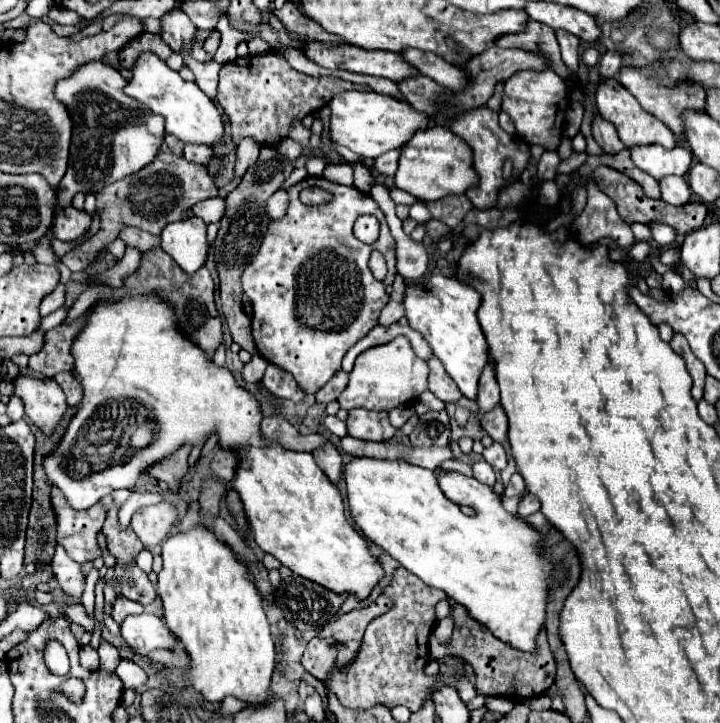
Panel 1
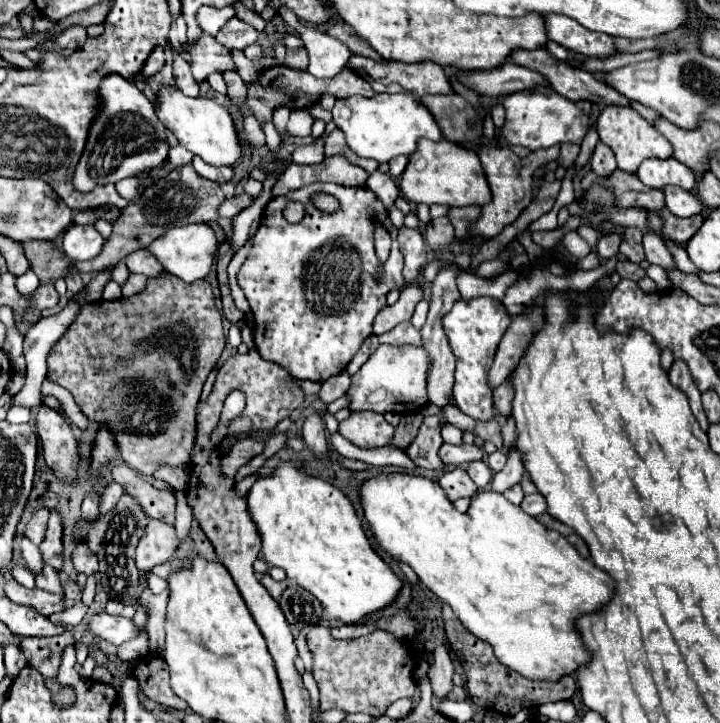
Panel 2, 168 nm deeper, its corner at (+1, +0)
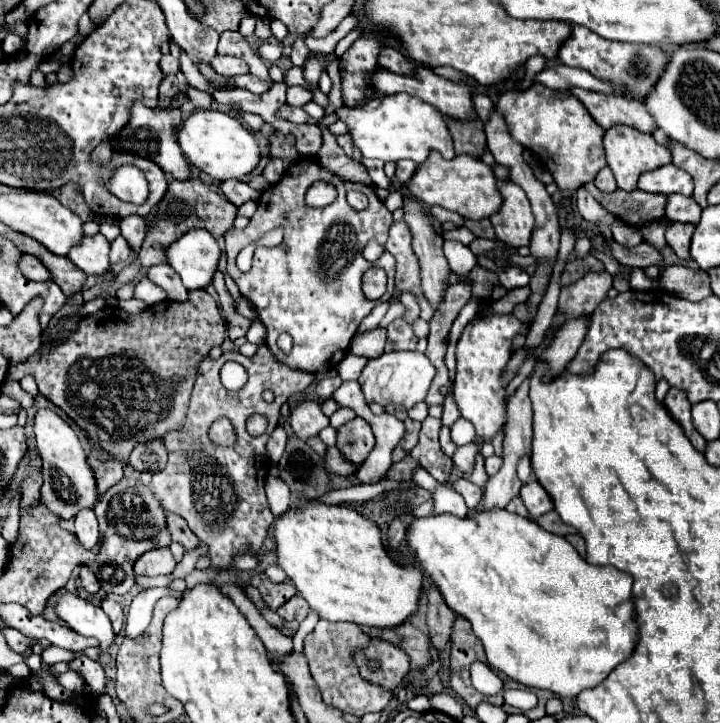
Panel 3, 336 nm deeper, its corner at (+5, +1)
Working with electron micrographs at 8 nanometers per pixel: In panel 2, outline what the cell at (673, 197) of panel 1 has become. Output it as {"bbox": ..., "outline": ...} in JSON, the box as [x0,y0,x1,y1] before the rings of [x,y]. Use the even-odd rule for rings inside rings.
{"bbox":[665,186,703,218],"outline":[[[665,186],[665,200],[667,200],[667,210],[679,218],[687,218],[687,216],[695,216],[701,214],[703,204],[701,200],[687,190],[681,190],[679,186]]]}

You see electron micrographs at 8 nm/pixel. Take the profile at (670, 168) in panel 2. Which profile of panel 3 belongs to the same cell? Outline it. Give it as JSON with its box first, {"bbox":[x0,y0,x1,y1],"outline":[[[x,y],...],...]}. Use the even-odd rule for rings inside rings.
{"bbox":[637,163,693,195],"outline":[[[669,163],[661,169],[647,171],[639,177],[637,187],[647,193],[681,193],[681,195],[693,195],[693,179],[689,173],[679,169],[677,165]]]}

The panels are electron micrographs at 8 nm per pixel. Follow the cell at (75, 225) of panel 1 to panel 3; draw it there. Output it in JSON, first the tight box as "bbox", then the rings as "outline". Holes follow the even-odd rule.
{"bbox":[67,233,109,275],"outline":[[[97,233],[93,237],[83,237],[83,241],[79,241],[77,245],[71,247],[69,255],[67,255],[79,269],[83,269],[85,273],[91,275],[99,275],[103,271],[107,271],[109,265],[109,241]]]}

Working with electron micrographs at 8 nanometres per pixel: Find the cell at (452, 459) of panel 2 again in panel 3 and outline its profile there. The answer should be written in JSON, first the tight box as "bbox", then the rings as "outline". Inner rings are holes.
{"bbox":[441,427,457,457],"outline":[[[441,427],[441,451],[447,457],[453,457],[453,453],[457,451],[457,445],[453,443],[453,439],[449,435],[449,427]]]}

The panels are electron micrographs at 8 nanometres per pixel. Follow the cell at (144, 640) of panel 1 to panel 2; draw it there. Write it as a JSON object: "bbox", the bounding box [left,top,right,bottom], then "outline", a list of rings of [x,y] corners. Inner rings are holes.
{"bbox":[87,612,137,646],"outline":[[[107,612],[93,614],[87,626],[89,626],[89,632],[95,638],[101,638],[101,640],[105,640],[109,644],[115,644],[115,646],[121,644],[121,642],[131,640],[137,634],[137,630],[135,630],[135,626],[129,618],[111,616]]]}

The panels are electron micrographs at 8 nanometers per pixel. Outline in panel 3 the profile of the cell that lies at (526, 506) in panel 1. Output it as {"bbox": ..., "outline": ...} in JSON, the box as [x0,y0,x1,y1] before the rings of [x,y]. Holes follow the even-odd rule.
{"bbox":[519,479,553,519],"outline":[[[535,479],[529,481],[529,483],[525,483],[525,485],[521,487],[521,493],[519,493],[519,495],[521,495],[527,511],[529,511],[531,517],[535,517],[535,519],[553,509],[551,497],[545,493],[545,489],[543,489]]]}

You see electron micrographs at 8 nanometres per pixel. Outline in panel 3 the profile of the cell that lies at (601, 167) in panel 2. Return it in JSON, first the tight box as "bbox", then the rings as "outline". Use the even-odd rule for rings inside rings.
{"bbox":[595,165,617,193],"outline":[[[605,165],[605,167],[597,173],[597,177],[595,177],[595,185],[597,185],[601,191],[605,191],[605,193],[611,193],[611,191],[617,189],[617,183],[615,183],[615,177],[613,177],[609,165]]]}

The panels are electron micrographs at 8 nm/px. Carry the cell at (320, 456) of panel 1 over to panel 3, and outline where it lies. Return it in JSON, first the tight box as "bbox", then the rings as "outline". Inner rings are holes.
{"bbox":[291,401,329,441],"outline":[[[305,401],[291,411],[291,427],[295,435],[303,441],[319,435],[319,431],[325,429],[327,425],[329,425],[329,417],[321,413],[319,403],[315,401]]]}

